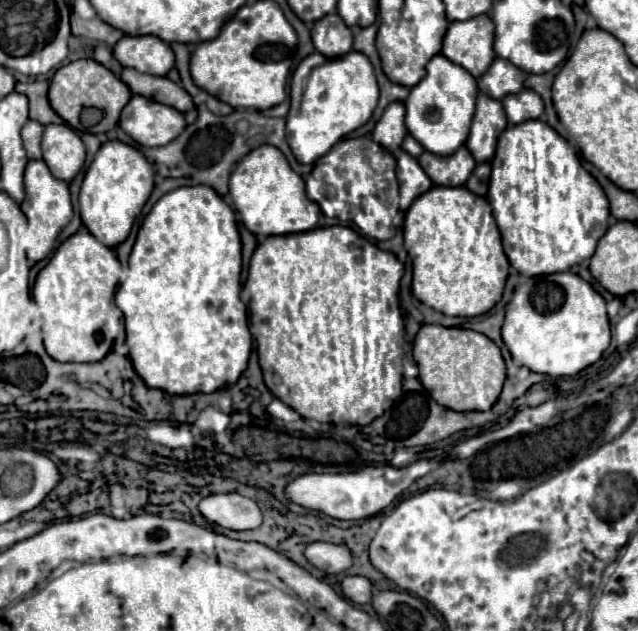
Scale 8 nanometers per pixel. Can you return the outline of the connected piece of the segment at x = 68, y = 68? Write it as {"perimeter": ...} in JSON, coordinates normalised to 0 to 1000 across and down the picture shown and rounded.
{"perimeter":[[[122,94],[122,97],[113,97],[113,100],[94,106],[78,128],[78,147],[75,147],[82,173],[116,204],[125,204],[125,176],[132,170],[160,173],[163,195],[157,195],[150,201],[150,211],[166,211],[182,201],[191,170],[204,160],[204,154],[207,154],[204,141],[172,109],[150,100],[147,94]]]}

